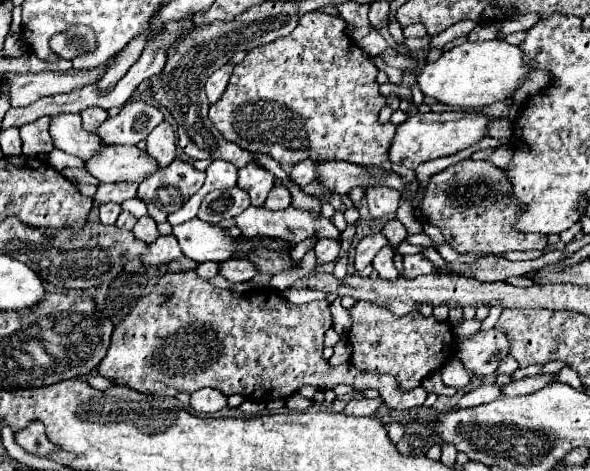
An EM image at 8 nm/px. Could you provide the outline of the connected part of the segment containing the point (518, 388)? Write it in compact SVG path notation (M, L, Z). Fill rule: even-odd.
M538 373L534 377L524 377L520 381L512 381L510 385L502 387L502 395L504 397L516 397L516 395L528 395L528 393L534 393L550 383L554 383L554 375L556 373L550 373L550 375L544 375L544 373Z

